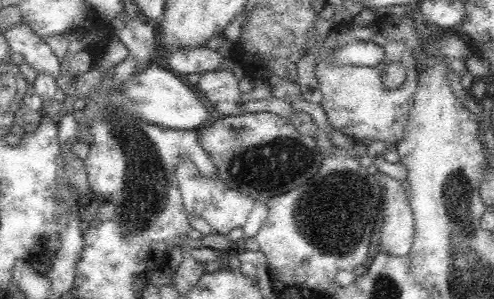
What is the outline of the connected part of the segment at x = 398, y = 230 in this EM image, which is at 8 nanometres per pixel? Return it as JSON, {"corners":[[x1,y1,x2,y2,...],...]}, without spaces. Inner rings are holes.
{"corners":[[376,172,378,184,384,188,384,224,380,232,380,250,392,256,408,256,414,244,414,210,406,196,406,186,392,186,388,174]]}

